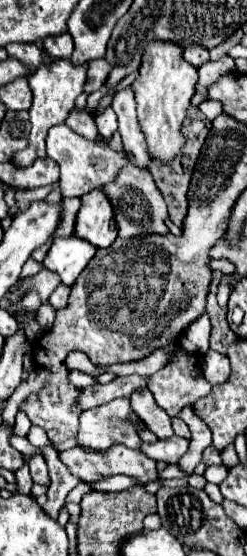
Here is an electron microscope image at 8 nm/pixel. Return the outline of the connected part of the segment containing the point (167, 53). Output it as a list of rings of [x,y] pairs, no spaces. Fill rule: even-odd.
[[[163,41],[147,45],[143,53],[143,63],[139,67],[139,77],[133,81],[131,87],[135,89],[139,127],[145,135],[151,159],[169,163],[183,153],[185,135],[181,133],[181,125],[185,121],[191,97],[195,93],[195,83],[197,69],[183,61],[183,51],[179,51],[177,45]]]

